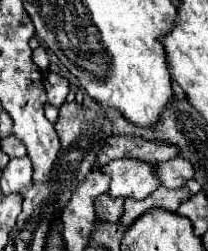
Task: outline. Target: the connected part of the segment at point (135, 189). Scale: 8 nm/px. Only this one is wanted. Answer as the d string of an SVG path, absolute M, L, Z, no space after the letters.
M116 159L98 169L100 173L106 173L110 177L110 197L144 199L158 189L154 165L150 163L142 163L138 159Z

